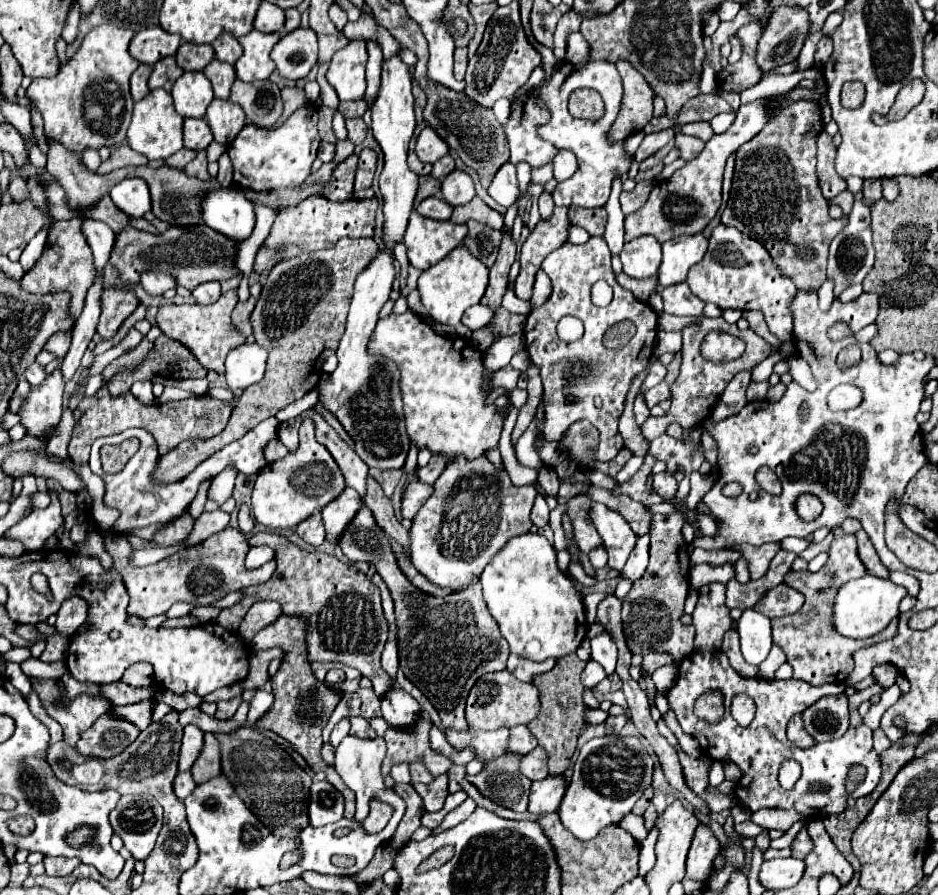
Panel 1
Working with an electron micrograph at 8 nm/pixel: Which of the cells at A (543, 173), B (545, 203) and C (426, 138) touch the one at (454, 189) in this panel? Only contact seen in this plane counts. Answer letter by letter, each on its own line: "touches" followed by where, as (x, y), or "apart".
A: apart
B: apart
C: apart

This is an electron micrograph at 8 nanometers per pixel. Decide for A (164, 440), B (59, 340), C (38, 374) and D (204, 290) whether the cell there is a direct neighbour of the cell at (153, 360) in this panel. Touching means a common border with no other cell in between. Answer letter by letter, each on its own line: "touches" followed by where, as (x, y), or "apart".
A: touches (112, 393)
B: apart
C: apart
D: apart

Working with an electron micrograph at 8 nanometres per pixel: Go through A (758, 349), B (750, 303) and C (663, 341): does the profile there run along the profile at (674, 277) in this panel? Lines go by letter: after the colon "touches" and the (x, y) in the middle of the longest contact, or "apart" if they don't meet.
A: apart
B: touches (698, 261)
C: apart

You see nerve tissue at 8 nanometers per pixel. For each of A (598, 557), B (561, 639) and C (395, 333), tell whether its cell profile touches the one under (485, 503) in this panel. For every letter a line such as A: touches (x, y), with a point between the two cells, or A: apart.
A: apart
B: touches (500, 548)
C: touches (467, 458)

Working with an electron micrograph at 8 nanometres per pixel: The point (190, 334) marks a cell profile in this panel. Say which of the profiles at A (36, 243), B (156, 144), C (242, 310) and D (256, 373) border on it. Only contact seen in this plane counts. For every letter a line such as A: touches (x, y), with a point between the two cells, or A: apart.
A: apart
B: apart
C: touches (234, 323)
D: touches (228, 353)

